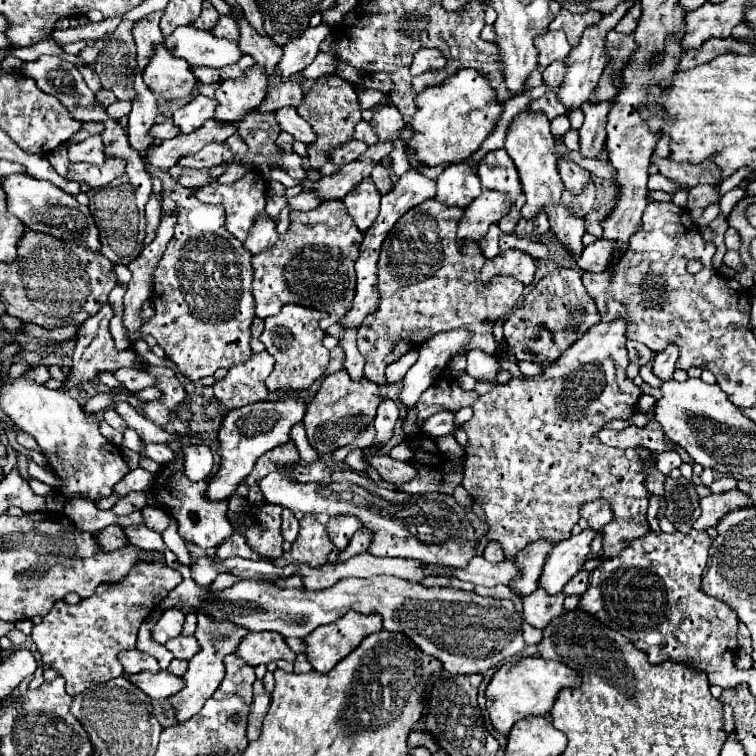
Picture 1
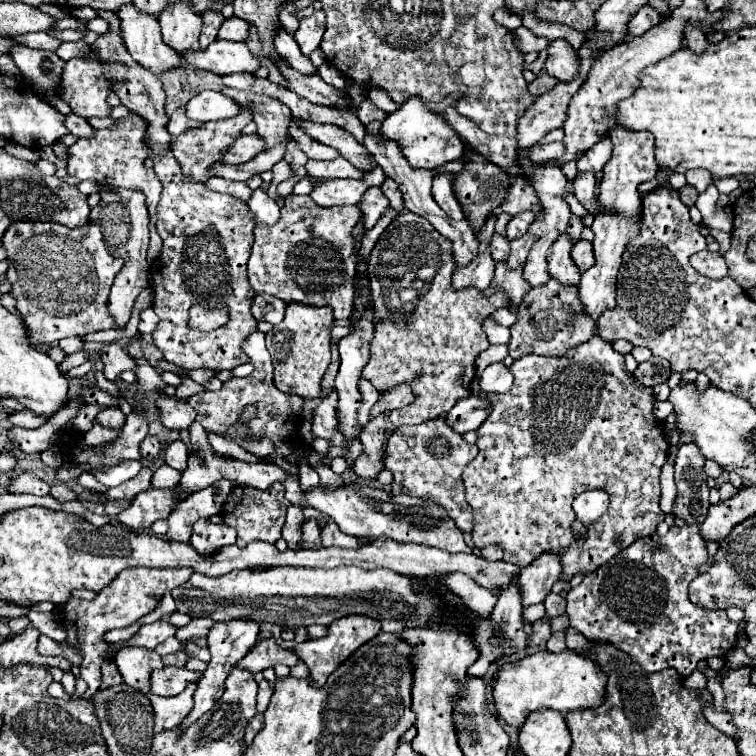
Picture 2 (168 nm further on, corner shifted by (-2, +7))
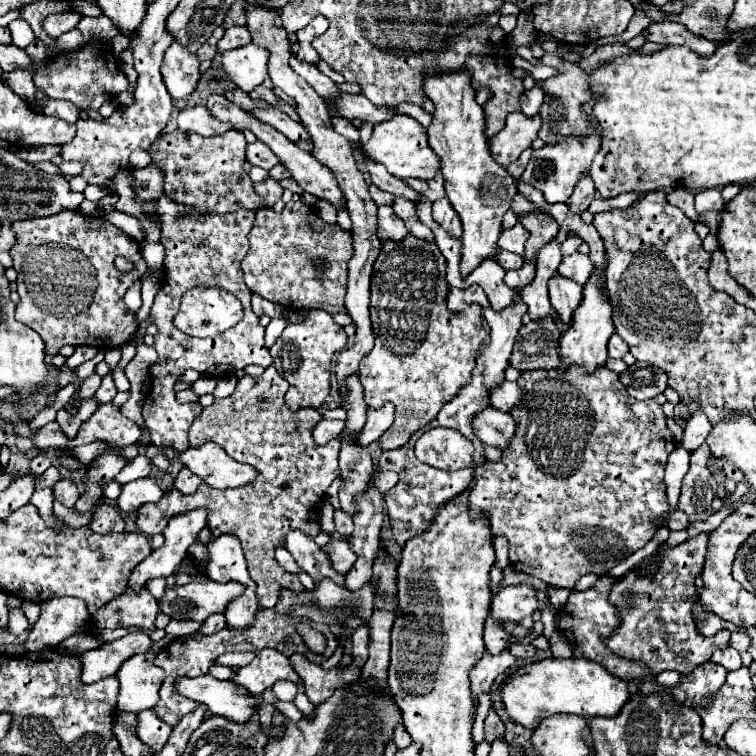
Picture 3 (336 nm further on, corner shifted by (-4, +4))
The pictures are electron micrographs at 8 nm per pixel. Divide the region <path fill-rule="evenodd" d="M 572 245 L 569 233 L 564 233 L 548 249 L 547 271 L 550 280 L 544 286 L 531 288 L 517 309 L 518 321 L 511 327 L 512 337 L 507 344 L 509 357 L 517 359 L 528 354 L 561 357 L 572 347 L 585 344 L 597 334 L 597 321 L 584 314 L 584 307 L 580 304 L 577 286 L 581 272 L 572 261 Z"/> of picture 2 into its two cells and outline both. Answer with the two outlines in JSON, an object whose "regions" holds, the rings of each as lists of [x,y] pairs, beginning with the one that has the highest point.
{"regions":[[[[564,233],[557,237],[547,253],[548,274],[563,286],[579,286],[581,279],[581,272],[572,261],[572,245],[573,241],[569,239],[569,233]]],[[[550,277],[544,286],[531,288],[517,309],[518,321],[511,327],[509,357],[517,359],[528,354],[561,357],[574,346],[588,342],[597,334],[597,321],[584,314],[577,286],[563,286]]]]}

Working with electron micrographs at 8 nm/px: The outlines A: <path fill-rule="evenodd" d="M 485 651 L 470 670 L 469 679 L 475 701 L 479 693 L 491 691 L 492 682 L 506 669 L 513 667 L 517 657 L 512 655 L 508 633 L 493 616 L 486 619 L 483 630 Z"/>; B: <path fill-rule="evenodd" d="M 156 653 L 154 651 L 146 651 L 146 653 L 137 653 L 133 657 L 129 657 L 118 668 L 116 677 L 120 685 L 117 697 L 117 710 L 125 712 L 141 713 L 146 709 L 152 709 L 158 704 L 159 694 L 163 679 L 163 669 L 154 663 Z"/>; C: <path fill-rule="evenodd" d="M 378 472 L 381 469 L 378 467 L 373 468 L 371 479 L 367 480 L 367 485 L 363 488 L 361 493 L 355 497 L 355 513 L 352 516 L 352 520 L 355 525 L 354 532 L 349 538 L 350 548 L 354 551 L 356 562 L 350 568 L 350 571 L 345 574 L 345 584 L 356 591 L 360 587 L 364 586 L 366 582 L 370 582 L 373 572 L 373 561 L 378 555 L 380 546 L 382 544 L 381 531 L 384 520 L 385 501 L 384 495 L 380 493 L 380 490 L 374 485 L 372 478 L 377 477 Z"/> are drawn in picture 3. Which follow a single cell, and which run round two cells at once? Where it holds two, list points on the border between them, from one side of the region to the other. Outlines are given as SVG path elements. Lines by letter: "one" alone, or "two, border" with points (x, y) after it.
A: two, border (509, 645), (495, 654), (487, 648), (485, 649)
B: one
C: one

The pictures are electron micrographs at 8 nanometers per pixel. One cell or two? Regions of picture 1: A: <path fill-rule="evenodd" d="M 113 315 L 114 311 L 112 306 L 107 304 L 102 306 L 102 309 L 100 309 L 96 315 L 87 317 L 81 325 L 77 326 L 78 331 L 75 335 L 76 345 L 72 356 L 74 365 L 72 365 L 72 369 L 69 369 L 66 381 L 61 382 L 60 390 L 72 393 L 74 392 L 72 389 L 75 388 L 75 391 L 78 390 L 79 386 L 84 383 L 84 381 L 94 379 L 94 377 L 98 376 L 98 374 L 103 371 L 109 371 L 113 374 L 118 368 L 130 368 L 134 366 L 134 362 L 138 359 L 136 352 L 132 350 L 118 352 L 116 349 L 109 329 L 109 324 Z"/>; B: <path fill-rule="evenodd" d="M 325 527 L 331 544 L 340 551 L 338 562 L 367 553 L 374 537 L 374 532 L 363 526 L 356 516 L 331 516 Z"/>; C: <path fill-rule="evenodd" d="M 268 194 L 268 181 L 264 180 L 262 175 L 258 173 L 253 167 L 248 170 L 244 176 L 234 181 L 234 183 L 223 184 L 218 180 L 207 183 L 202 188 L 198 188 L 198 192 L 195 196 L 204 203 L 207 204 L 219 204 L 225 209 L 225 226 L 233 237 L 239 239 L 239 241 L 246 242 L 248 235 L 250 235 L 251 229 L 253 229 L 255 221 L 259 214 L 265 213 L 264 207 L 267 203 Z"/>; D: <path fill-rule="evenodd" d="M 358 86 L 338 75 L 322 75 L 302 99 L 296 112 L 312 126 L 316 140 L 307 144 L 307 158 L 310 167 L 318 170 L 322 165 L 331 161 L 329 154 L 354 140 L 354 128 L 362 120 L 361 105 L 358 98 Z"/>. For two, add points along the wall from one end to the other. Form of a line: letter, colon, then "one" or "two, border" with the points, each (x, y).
A: one
B: two, border (362, 525), (349, 539), (340, 552)
C: one
D: one

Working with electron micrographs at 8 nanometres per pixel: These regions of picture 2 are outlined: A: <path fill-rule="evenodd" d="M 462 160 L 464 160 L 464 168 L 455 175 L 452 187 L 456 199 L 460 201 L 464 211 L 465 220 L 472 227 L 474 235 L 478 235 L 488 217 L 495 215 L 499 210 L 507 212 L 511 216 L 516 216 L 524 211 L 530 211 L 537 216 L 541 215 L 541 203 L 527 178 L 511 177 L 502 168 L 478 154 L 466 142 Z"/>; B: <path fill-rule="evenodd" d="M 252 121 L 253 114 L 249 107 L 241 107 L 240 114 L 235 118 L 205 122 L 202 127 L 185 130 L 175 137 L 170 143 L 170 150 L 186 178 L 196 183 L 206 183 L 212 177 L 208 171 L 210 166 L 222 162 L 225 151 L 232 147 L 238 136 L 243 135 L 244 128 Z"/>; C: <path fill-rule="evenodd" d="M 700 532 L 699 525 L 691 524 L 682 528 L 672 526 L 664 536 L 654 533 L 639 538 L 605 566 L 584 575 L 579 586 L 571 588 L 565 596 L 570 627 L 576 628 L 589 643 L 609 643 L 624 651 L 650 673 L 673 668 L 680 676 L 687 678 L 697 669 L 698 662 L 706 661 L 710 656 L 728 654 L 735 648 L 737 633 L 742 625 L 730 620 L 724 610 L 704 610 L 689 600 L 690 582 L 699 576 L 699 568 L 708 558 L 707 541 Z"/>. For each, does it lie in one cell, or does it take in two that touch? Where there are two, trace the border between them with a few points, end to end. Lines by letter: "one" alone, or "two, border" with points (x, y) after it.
A: two, border (511, 177), (510, 185), (500, 209)
B: one
C: one

